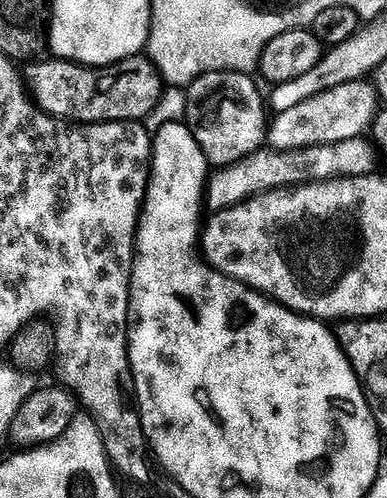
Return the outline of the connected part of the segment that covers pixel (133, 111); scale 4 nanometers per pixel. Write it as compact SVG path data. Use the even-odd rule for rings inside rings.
M142 54L123 59L119 63L110 63L108 67L84 67L82 63L68 63L66 59L48 58L48 63L39 61L25 79L30 94L36 103L48 115L80 123L133 123L146 120L157 109L165 90L163 74L155 67L150 58Z

